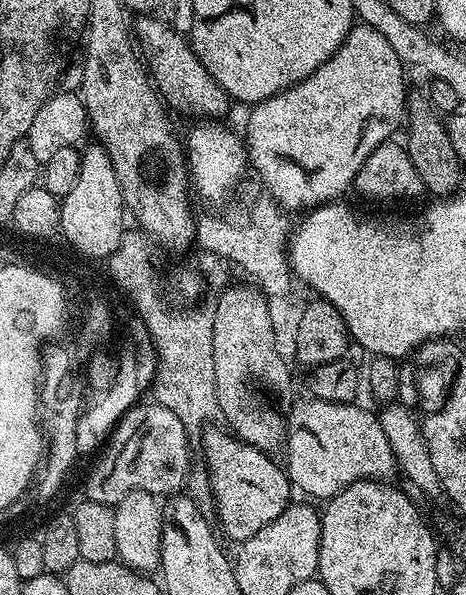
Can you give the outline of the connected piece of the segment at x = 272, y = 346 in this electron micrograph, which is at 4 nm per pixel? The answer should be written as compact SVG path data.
M230 285L222 290L216 296L217 307L212 308L217 409L220 418L229 422L228 430L238 439L260 451L277 453L285 441L293 375L277 348L266 293L256 285L237 286L241 287Z

